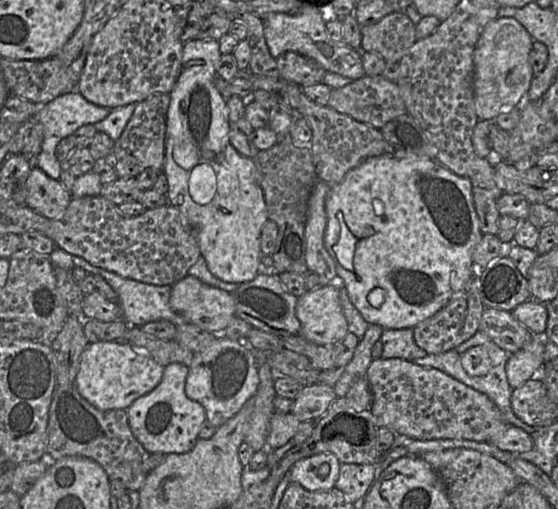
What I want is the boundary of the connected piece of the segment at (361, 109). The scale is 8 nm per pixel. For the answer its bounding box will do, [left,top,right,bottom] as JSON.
[328,75,407,129]

